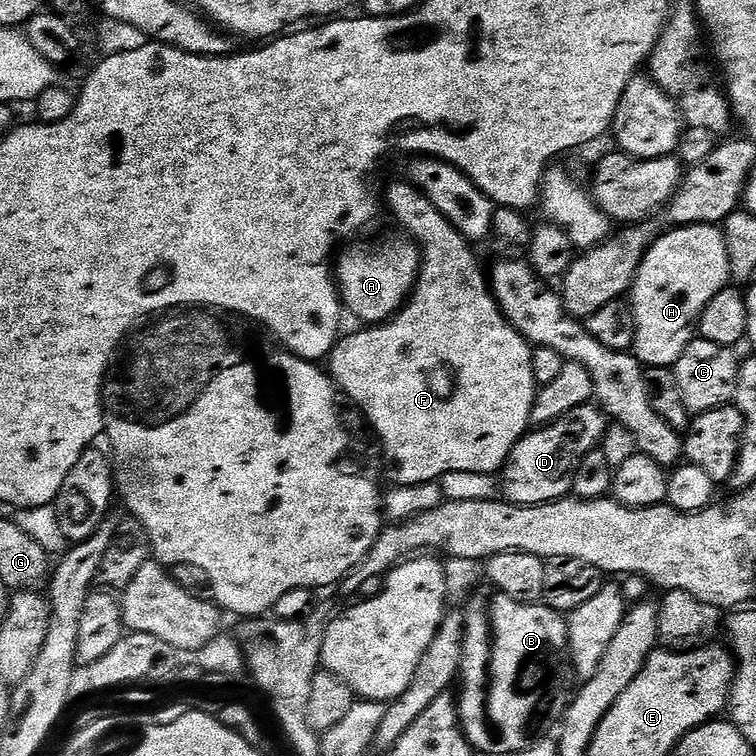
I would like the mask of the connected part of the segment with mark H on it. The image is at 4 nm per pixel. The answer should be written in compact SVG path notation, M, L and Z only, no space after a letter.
M691 224L685 228L673 228L658 237L644 253L644 260L636 271L636 281L630 289L630 303L636 316L636 359L649 368L672 368L676 365L688 343L697 335L702 310L706 310L714 294L729 287L731 274L724 234L719 227L711 224Z

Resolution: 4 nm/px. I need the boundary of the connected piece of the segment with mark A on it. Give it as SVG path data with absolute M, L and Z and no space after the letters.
M411 239L384 240L377 248L367 248L364 244L356 244L348 248L340 256L340 261L335 261L334 276L338 281L338 291L342 297L342 304L361 320L361 325L375 326L383 324L389 318L396 315L412 295L412 289L416 287L420 279L420 265L422 252Z

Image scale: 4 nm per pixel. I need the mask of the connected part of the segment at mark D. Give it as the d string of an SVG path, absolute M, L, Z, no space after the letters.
M584 404L581 408L575 408L572 412L564 415L563 420L556 420L552 424L546 424L529 431L514 446L514 450L508 456L508 463L502 469L502 477L504 476L503 499L510 504L525 506L550 504L554 500L565 499L572 492L574 474L578 470L578 466L582 466L582 458L586 458L586 454L597 451L598 445L604 439L605 427L605 413L592 404Z

